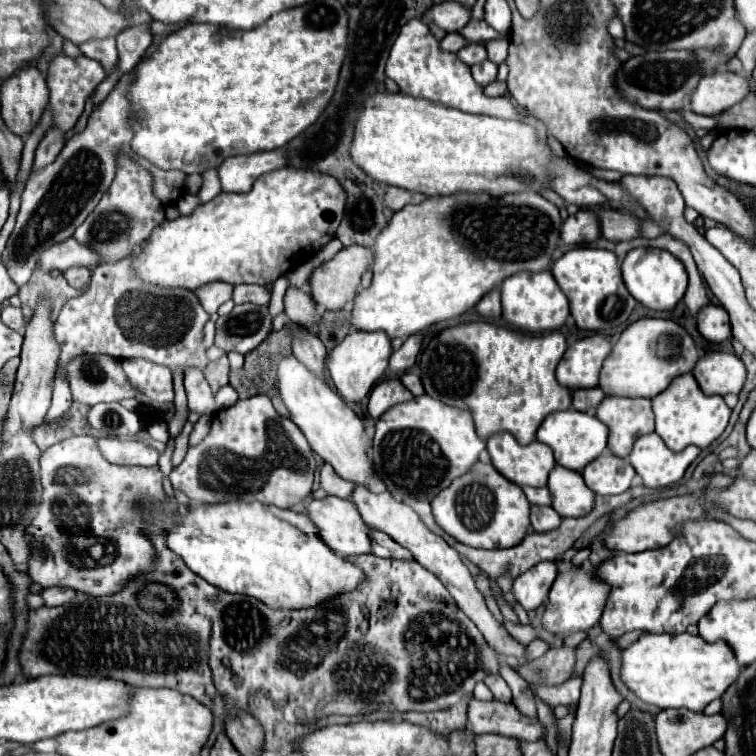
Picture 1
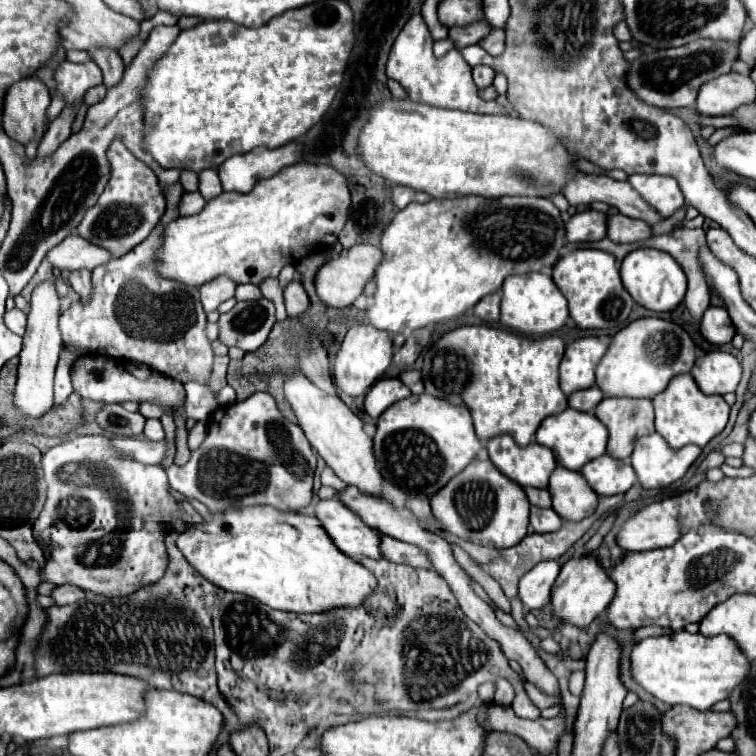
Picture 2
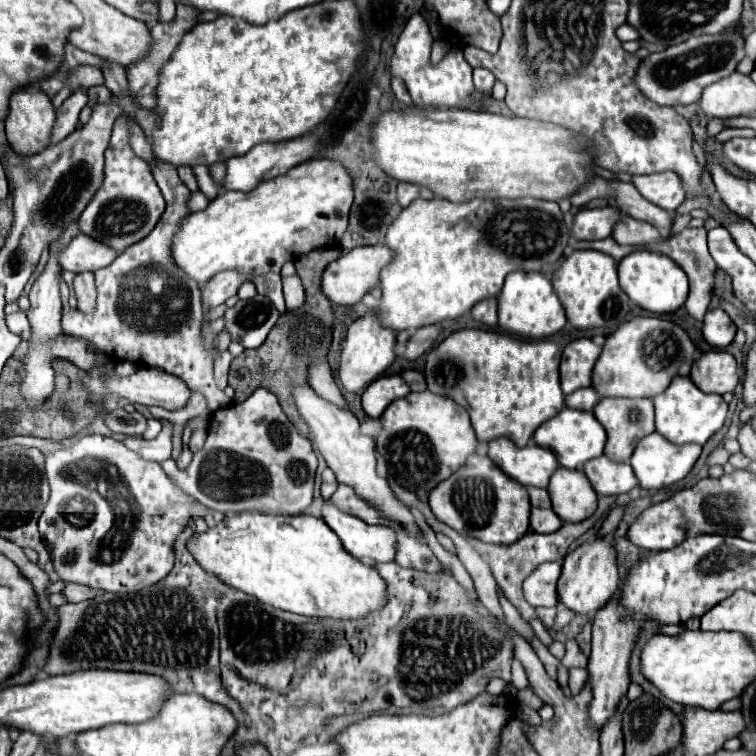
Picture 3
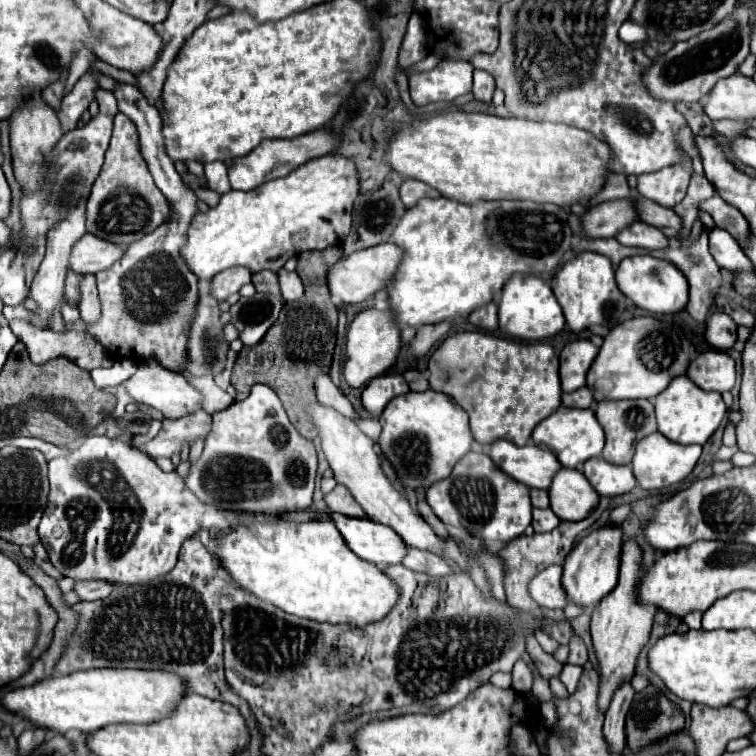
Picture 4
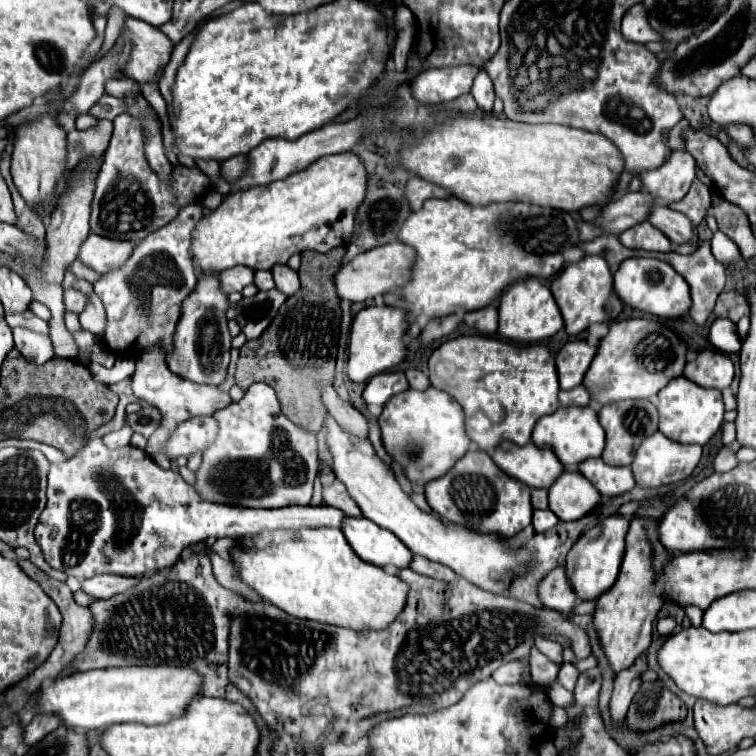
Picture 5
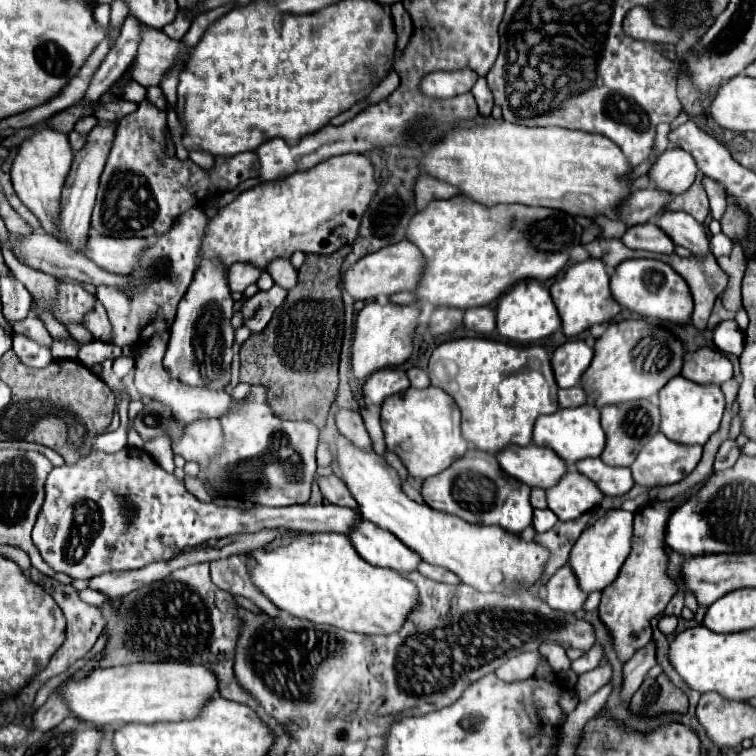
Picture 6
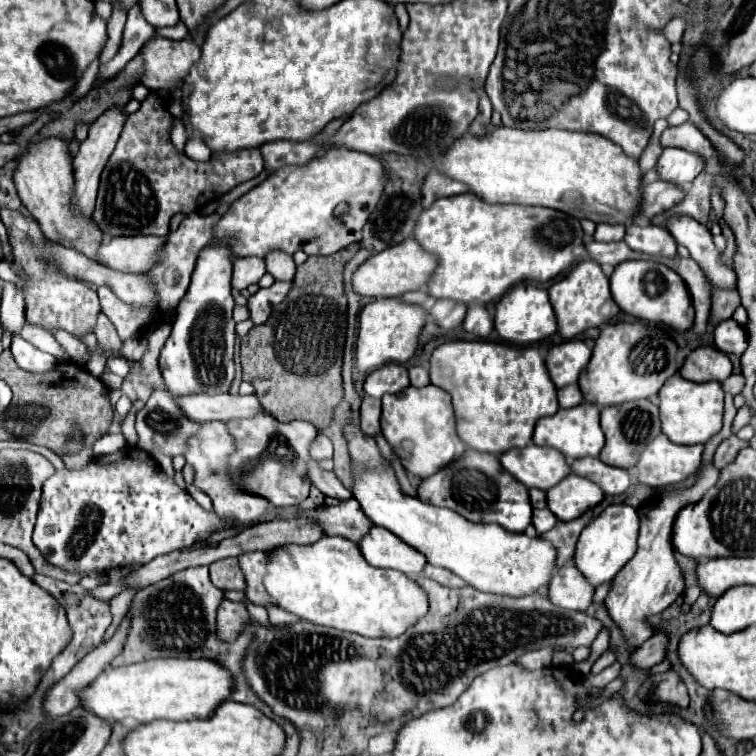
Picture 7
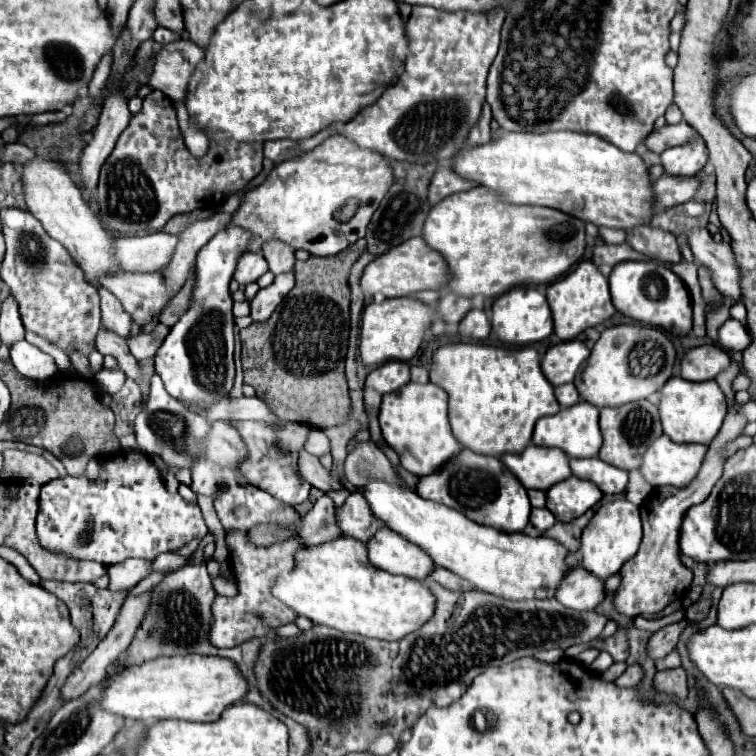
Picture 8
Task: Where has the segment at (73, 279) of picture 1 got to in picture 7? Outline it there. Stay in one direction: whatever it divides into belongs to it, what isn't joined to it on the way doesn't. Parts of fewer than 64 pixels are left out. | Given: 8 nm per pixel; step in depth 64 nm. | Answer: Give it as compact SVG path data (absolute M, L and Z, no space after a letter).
M100 314L98 322L96 322L96 330L94 330L96 338L98 338L98 346L104 354L112 354L112 352L120 352L122 350L122 340L116 334L116 328L110 324L110 320Z

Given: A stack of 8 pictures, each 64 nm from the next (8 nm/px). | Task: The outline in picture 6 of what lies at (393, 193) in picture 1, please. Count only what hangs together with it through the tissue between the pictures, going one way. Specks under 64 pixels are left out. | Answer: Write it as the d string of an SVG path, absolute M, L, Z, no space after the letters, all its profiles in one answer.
M422 174L416 182L414 192L416 192L416 208L424 210L428 206L428 202L432 202L436 198L452 198L452 196L460 194L460 188L446 184L430 174Z

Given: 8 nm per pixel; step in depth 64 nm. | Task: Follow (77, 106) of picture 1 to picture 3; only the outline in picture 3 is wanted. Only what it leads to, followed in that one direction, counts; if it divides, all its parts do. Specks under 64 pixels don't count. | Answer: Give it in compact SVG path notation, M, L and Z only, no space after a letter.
M78 66L78 68L74 68L74 72L70 74L68 84L72 86L72 90L76 90L76 88L80 88L80 86L90 88L90 86L104 84L104 76L102 76L102 70L98 70L98 68Z

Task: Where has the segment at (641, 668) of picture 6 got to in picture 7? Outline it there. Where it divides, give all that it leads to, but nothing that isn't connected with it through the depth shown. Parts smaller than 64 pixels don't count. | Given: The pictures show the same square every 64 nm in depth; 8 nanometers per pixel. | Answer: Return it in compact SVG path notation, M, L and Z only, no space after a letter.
M654 632L652 638L648 638L632 656L632 662L638 668L652 668L654 664L662 662L666 658L668 650L668 634L666 632Z

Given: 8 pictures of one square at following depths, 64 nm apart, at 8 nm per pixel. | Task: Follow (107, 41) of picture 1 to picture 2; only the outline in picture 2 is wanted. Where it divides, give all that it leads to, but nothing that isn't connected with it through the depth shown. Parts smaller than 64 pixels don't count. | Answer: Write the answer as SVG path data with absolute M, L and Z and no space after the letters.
M90 50L94 62L102 68L102 74L104 74L104 86L106 88L112 88L116 84L120 84L122 76L124 76L124 62L122 58L114 52L114 50Z

